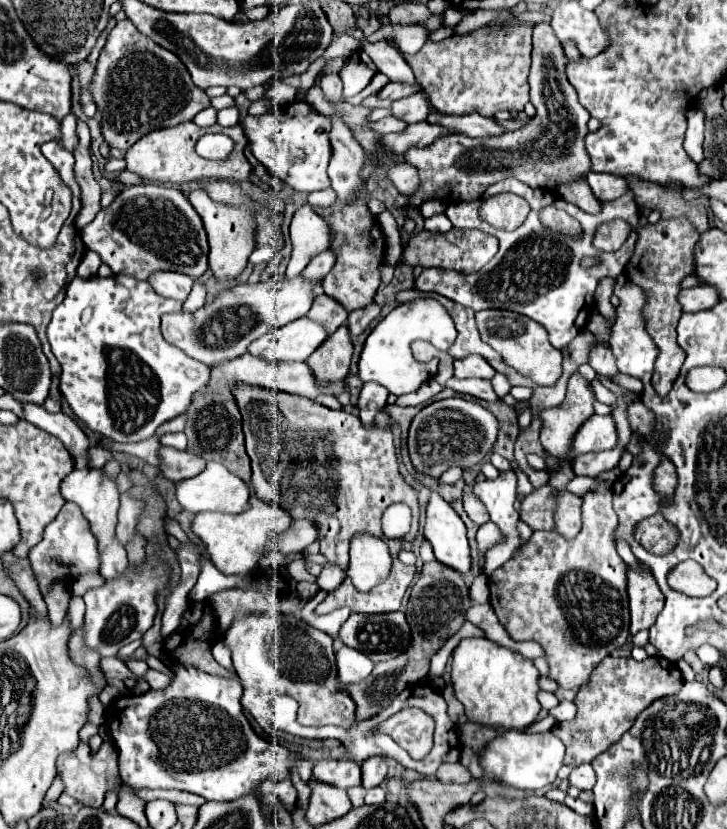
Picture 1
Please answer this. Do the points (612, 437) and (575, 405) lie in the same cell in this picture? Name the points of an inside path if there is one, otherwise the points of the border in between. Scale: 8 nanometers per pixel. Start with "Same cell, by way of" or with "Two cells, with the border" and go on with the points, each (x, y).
Two cells, with the border (575, 456), (573, 452), (575, 436), (577, 436), (582, 425), (585, 425), (586, 421), (589, 421), (590, 417), (595, 415)

